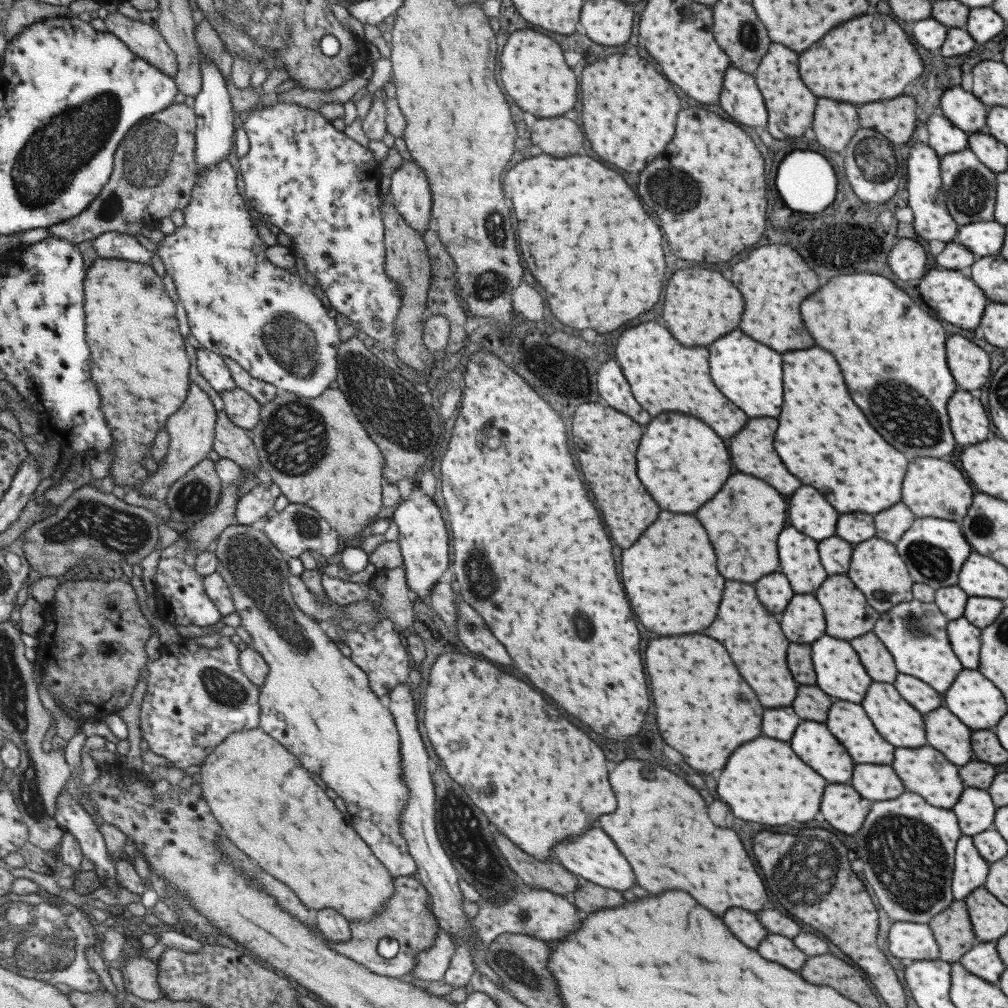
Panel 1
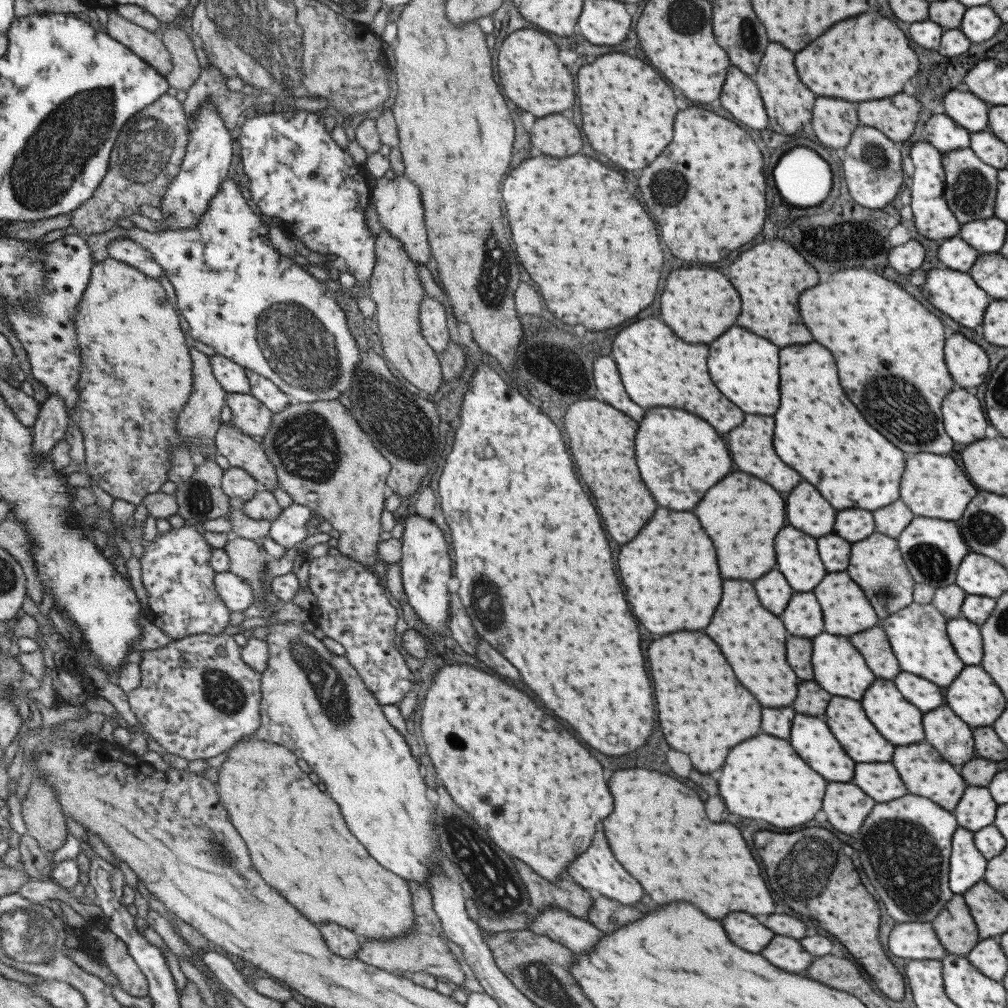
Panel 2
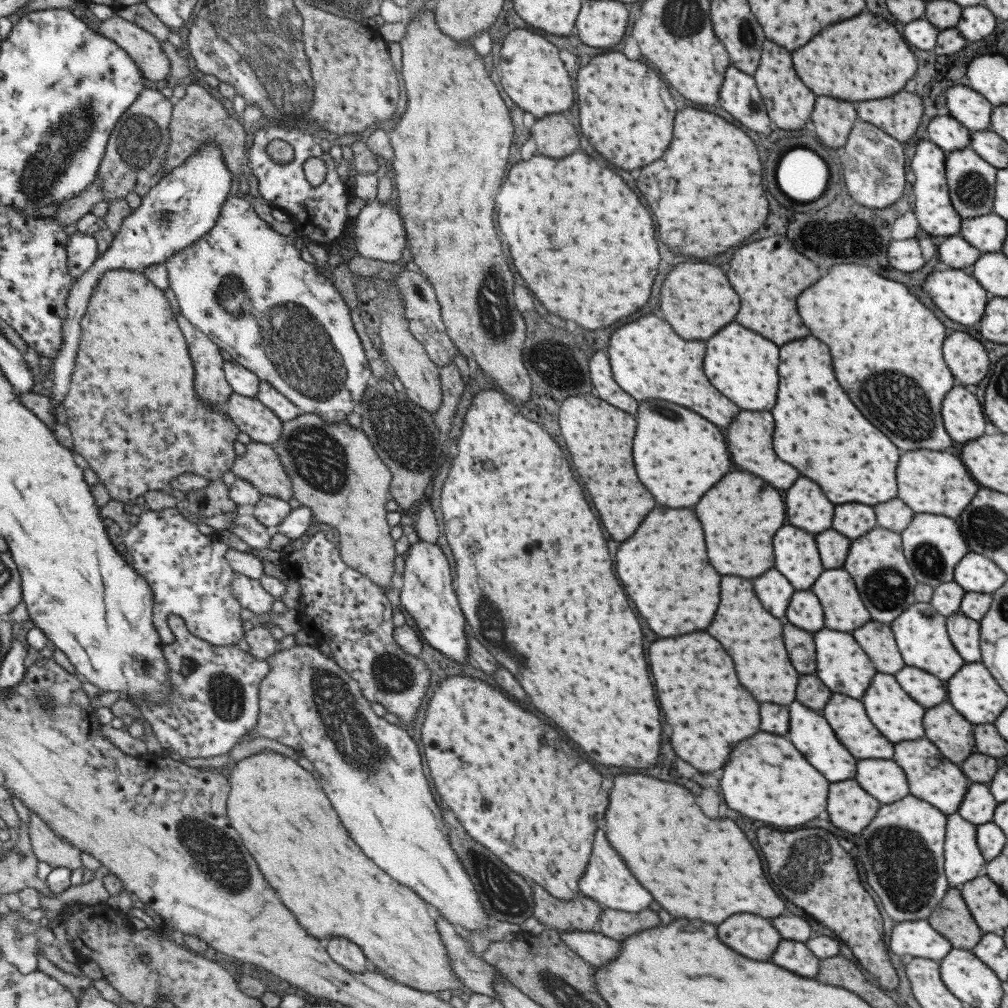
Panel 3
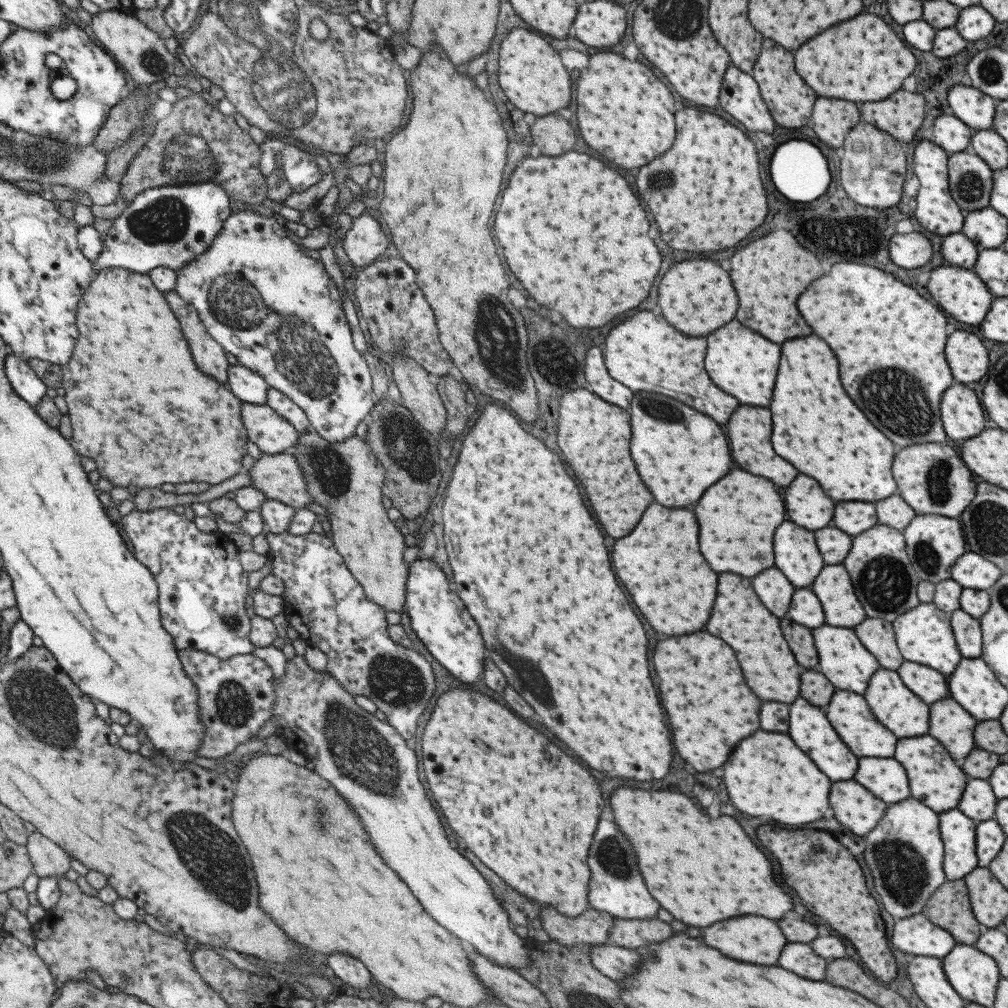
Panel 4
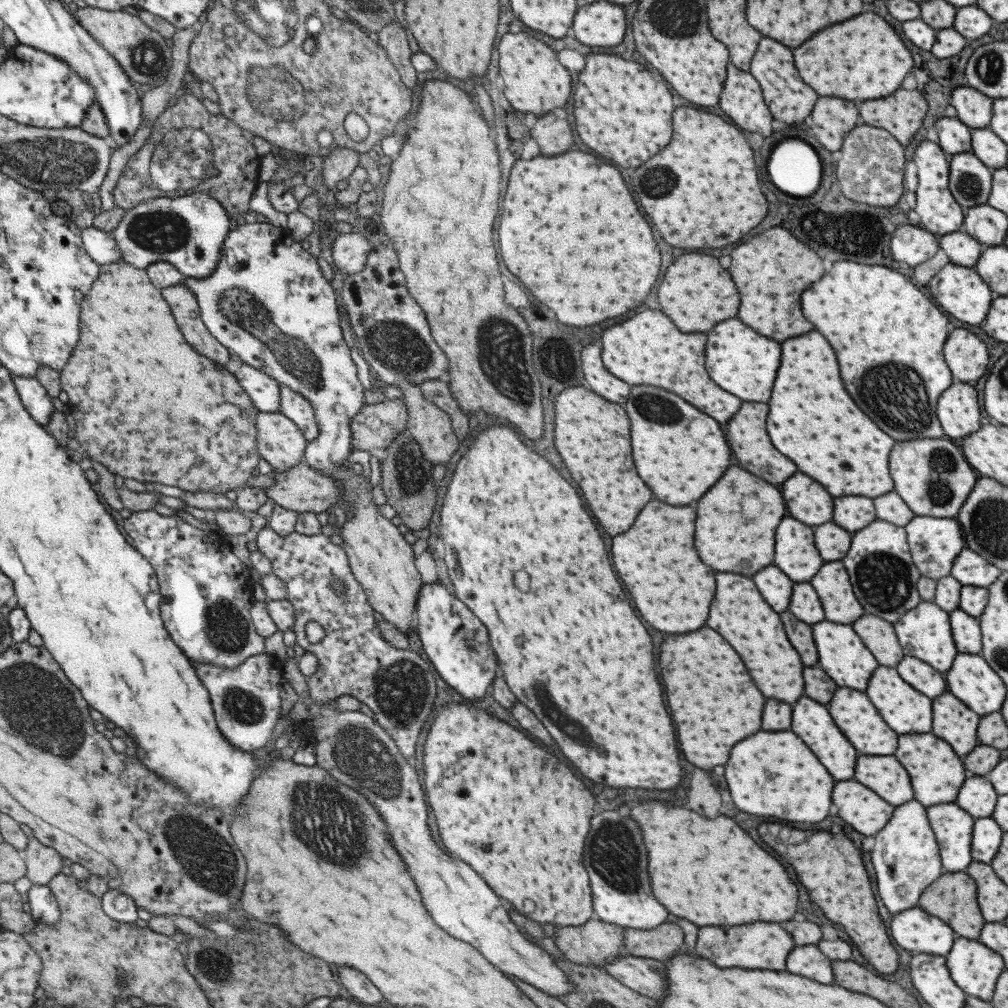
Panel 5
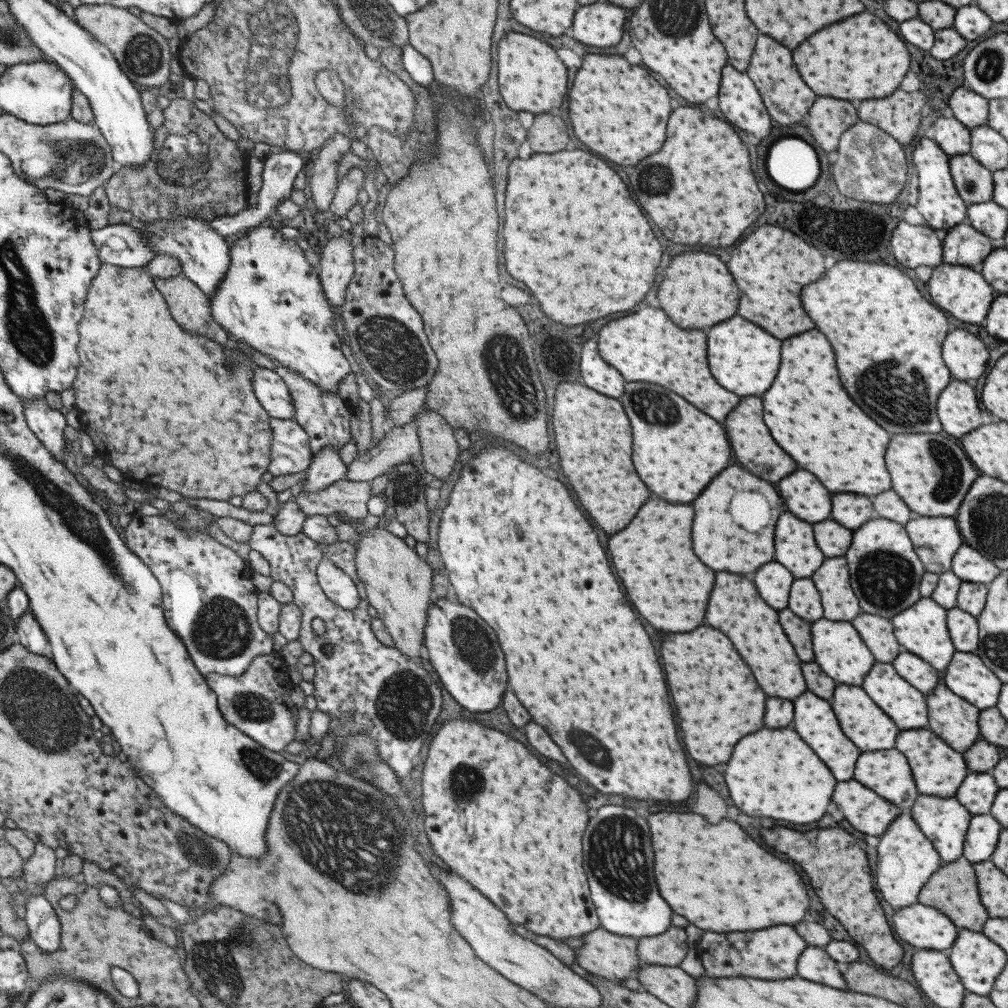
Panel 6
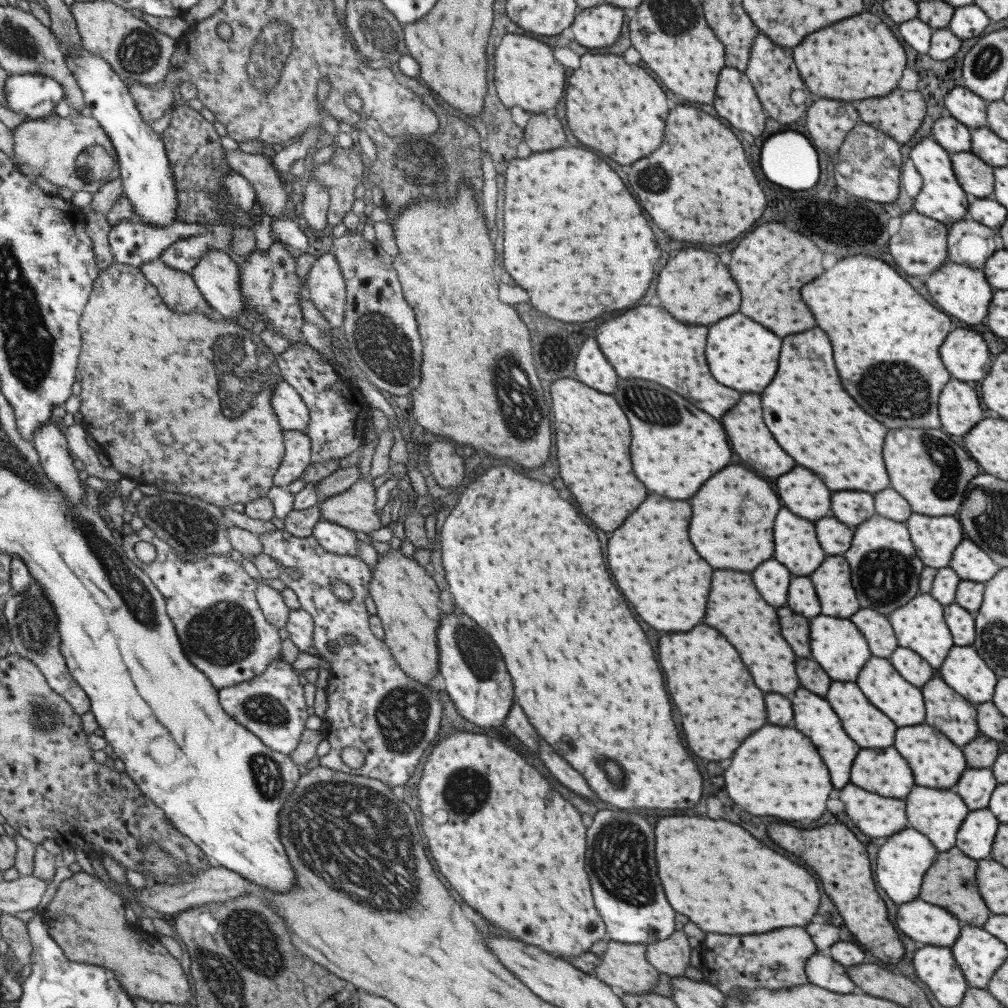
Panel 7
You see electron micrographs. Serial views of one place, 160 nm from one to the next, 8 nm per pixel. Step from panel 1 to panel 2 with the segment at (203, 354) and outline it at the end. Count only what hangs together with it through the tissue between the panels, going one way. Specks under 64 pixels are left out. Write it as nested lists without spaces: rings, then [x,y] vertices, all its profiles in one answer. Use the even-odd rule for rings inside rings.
[[[215,354],[210,356],[215,376],[223,385],[223,388],[229,393],[249,394],[251,385],[249,376],[247,376],[246,368],[237,364],[233,359]]]

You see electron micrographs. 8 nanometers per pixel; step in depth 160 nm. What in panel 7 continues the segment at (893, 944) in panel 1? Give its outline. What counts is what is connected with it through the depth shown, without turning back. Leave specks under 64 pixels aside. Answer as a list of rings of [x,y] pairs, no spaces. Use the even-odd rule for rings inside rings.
[[[922,900],[901,904],[895,924],[913,942],[941,947],[950,947],[961,928],[960,921],[950,912]]]

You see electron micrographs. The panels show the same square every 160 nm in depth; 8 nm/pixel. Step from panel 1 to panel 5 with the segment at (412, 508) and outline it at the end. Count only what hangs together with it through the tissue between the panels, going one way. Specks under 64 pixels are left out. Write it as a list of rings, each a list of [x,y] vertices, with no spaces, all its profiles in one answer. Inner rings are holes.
[[[438,581],[423,583],[423,592],[418,593],[419,608],[414,608],[413,614],[414,629],[424,653],[439,676],[467,702],[481,698],[490,691],[489,686],[497,674],[497,663],[485,628],[455,595],[449,596]]]

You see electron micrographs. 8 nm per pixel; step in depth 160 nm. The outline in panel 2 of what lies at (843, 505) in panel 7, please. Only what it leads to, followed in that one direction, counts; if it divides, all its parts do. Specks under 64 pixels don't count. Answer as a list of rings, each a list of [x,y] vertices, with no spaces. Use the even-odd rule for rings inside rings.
[[[841,510],[835,516],[833,534],[841,536],[847,542],[859,542],[873,534],[871,512],[865,510]]]

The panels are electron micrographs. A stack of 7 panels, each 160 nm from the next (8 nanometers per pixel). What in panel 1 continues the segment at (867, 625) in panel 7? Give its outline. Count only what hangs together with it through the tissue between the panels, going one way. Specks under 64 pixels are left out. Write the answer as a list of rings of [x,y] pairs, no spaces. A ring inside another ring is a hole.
[[[867,632],[867,634],[851,640],[849,644],[857,652],[859,662],[863,664],[865,672],[871,676],[873,682],[889,682],[891,684],[895,680],[897,670],[893,666],[893,660],[873,632]]]

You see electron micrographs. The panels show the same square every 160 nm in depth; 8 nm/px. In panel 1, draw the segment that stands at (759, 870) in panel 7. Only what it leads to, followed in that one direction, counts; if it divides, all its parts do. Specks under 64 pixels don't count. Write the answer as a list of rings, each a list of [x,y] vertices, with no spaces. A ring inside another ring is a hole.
[[[623,760],[609,772],[609,784],[617,798],[615,812],[607,816],[599,816],[599,828],[607,832],[607,836],[615,842],[619,852],[629,862],[635,882],[651,892],[659,894],[663,890],[675,890],[683,888],[687,894],[691,894],[703,908],[711,910],[713,914],[723,914],[727,908],[743,908],[749,912],[757,912],[763,908],[765,888],[761,878],[755,874],[755,868],[751,860],[747,858],[747,852],[743,850],[739,838],[731,830],[721,830],[711,824],[705,812],[703,798],[685,784],[679,776],[671,774],[669,770],[663,770],[651,762],[645,760]],[[673,876],[679,876],[675,880],[681,880],[683,884],[693,886],[673,886]]]

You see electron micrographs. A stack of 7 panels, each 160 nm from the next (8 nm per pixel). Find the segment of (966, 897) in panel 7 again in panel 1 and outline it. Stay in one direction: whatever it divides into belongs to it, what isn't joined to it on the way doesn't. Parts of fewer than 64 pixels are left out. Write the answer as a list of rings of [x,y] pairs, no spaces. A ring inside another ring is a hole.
[[[961,900],[951,902],[926,924],[931,929],[938,946],[939,959],[943,962],[958,962],[973,945],[979,943],[971,932],[967,910]]]

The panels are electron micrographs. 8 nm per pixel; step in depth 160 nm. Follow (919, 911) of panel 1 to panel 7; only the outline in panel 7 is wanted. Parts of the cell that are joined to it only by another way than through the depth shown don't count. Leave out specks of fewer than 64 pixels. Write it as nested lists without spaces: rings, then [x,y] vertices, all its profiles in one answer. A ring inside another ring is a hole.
[[[907,826],[887,837],[885,844],[877,850],[877,870],[875,870],[875,882],[885,892],[887,898],[891,898],[895,904],[903,904],[909,900],[918,898],[920,886],[925,871],[935,860],[936,848],[929,842],[923,833]]]

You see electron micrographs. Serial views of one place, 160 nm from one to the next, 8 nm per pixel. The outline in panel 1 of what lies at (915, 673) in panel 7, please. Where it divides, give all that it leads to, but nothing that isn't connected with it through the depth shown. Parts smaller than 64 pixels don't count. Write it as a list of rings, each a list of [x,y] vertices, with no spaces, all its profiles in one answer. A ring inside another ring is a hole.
[[[899,674],[893,682],[895,690],[899,692],[899,696],[903,696],[903,700],[907,700],[907,704],[911,704],[917,712],[925,714],[935,710],[937,706],[941,706],[941,698],[937,692],[933,692],[927,684],[923,684],[921,680],[907,676],[907,674]]]

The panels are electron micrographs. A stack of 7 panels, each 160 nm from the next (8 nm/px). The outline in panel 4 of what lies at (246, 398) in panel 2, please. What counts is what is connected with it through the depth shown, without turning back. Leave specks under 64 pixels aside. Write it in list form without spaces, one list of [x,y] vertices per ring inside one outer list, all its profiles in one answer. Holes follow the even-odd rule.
[[[243,401],[242,419],[250,440],[262,453],[277,456],[299,444],[300,432],[296,426],[268,404],[251,404]]]

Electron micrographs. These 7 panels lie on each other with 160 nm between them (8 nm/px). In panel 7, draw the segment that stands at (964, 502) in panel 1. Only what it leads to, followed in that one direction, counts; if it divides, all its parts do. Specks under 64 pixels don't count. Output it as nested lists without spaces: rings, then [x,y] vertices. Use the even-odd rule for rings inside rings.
[[[889,430],[883,444],[883,462],[891,488],[905,498],[913,513],[925,516],[955,514],[969,480],[979,474],[975,460],[971,460],[965,450],[961,450],[945,432],[939,430]]]

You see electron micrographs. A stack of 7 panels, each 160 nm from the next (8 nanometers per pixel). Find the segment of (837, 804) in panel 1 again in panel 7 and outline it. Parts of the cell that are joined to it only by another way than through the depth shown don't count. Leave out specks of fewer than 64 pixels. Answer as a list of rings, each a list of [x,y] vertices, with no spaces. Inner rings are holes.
[[[853,784],[839,790],[839,800],[849,820],[867,836],[883,838],[908,826],[903,812],[903,800],[881,798]]]

